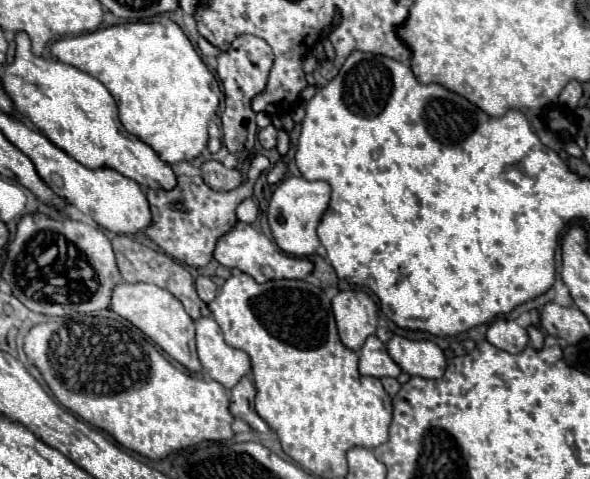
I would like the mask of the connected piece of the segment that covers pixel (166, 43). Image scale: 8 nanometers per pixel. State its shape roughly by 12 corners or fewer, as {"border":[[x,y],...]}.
{"border":[[177,23],[61,37],[169,165],[207,147],[219,83]]}

